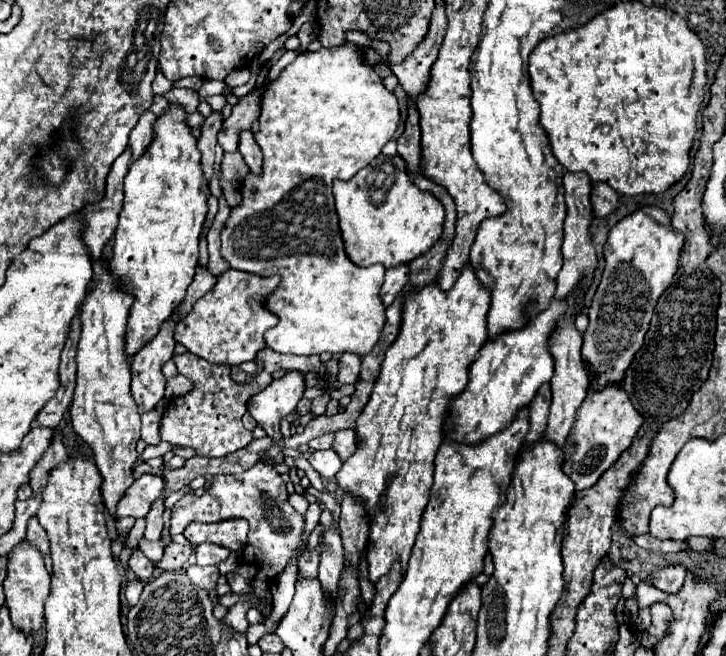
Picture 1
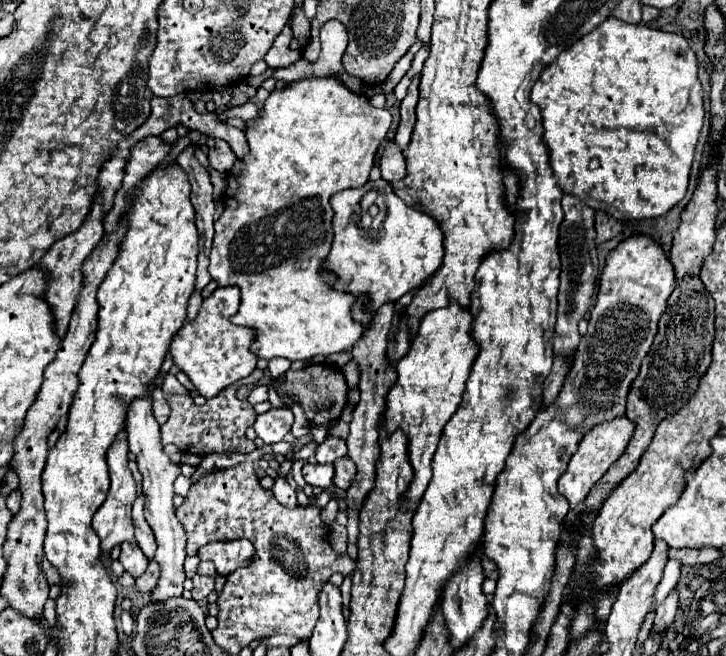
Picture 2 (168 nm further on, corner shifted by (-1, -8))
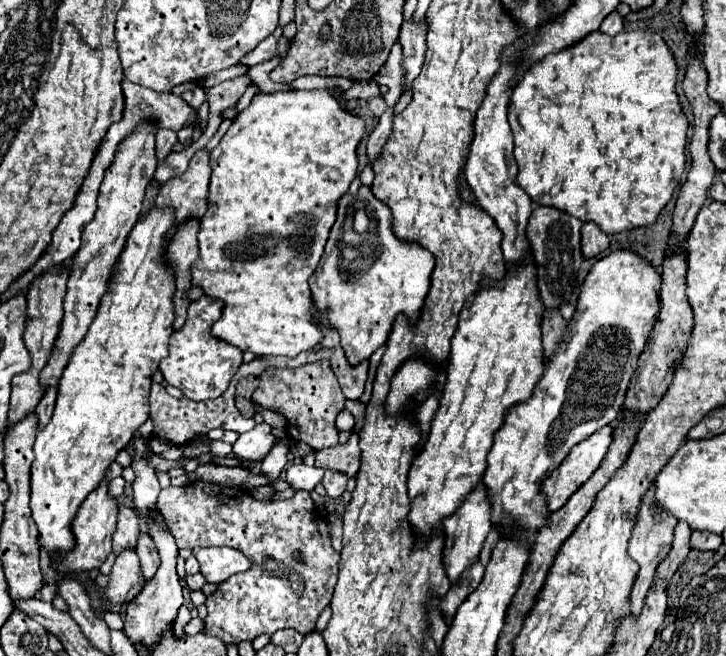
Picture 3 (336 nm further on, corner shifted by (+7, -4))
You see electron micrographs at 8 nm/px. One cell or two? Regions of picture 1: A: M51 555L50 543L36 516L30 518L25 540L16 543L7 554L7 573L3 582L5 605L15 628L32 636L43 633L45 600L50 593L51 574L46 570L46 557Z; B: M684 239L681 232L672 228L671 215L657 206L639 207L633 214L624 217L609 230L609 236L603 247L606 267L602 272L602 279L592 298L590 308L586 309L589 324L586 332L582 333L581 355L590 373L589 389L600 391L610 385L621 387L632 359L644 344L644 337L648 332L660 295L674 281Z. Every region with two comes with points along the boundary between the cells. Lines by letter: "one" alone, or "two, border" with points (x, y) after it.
A: two, border (26, 539), (34, 544), (45, 558)
B: one

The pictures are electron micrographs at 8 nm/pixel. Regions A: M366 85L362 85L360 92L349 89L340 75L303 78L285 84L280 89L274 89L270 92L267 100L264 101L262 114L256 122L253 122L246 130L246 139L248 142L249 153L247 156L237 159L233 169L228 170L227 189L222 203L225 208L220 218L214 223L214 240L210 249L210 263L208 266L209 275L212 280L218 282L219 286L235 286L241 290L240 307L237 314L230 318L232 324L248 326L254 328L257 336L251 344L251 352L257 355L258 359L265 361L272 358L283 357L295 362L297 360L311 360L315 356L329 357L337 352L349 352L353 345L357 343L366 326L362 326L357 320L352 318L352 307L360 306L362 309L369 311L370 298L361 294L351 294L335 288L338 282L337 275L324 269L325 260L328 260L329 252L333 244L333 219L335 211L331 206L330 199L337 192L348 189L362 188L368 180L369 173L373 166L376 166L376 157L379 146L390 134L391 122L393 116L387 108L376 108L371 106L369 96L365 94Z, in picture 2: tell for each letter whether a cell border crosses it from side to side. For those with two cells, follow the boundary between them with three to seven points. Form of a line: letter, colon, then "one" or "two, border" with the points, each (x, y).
A: one

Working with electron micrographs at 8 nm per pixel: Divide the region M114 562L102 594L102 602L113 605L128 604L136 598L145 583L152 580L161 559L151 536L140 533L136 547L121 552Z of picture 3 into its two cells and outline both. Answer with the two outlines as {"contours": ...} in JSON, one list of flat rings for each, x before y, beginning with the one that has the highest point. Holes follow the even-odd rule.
{"contours":[[[140,533,136,544,136,551,138,559,140,559,144,582,148,582,152,580,154,573,157,572,161,564,156,544,153,543,153,539,151,539,149,534]],[[136,547,121,552,114,562,107,587,103,589,102,602,128,604,138,596,146,583]]]}

